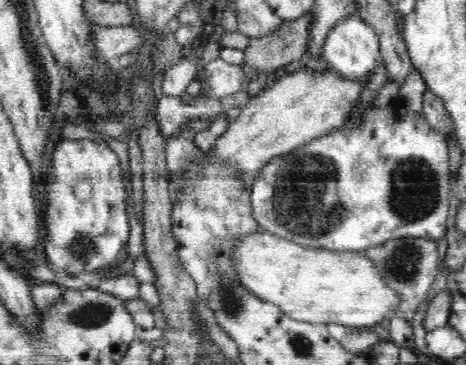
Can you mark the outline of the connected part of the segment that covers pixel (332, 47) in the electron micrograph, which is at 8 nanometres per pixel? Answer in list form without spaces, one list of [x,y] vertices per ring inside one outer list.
[[[360,16],[348,18],[346,22],[338,24],[338,27],[329,34],[325,48],[325,61],[343,79],[354,81],[354,83],[368,79],[381,62],[381,45],[372,25],[360,19]]]

